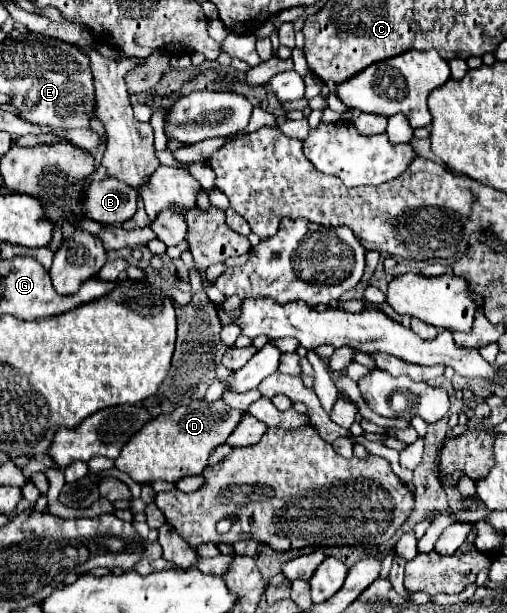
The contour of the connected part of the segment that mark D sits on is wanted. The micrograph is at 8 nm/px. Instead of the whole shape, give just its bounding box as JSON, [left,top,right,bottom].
[114,400,242,484]

